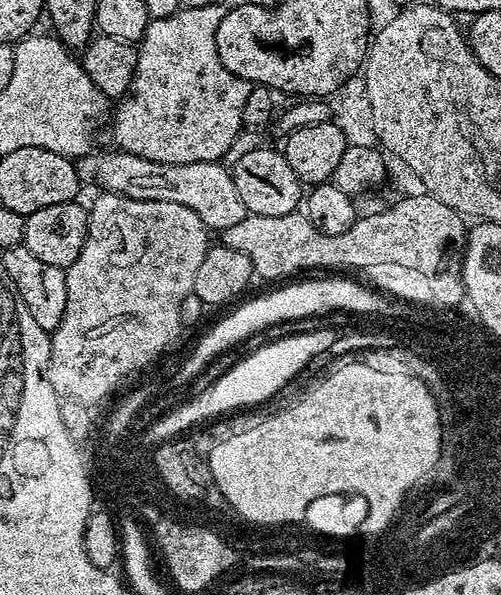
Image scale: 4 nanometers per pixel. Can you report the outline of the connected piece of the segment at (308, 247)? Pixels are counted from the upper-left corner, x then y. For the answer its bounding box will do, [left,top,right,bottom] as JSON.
[224,210,341,281]

